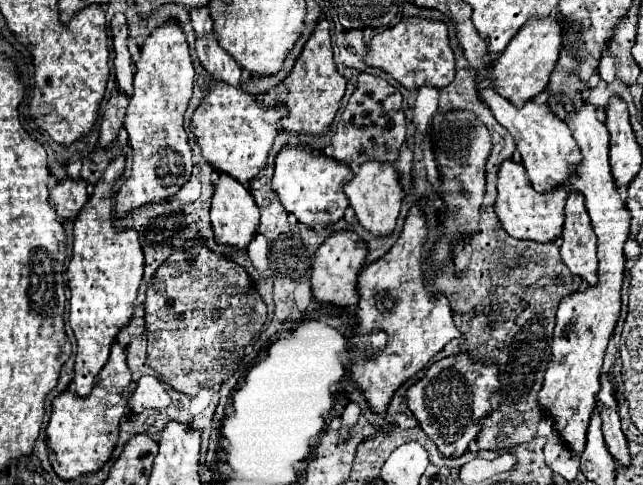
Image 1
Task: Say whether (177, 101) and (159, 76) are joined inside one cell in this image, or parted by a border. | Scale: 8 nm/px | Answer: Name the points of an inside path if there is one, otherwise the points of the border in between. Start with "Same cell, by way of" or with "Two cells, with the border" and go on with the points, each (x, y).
Same cell, by way of (172, 85)

